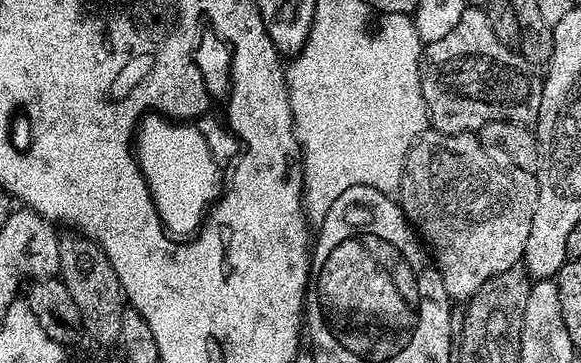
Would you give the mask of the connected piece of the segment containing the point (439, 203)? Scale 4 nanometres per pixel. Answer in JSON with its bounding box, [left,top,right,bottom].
[397,129,539,301]

